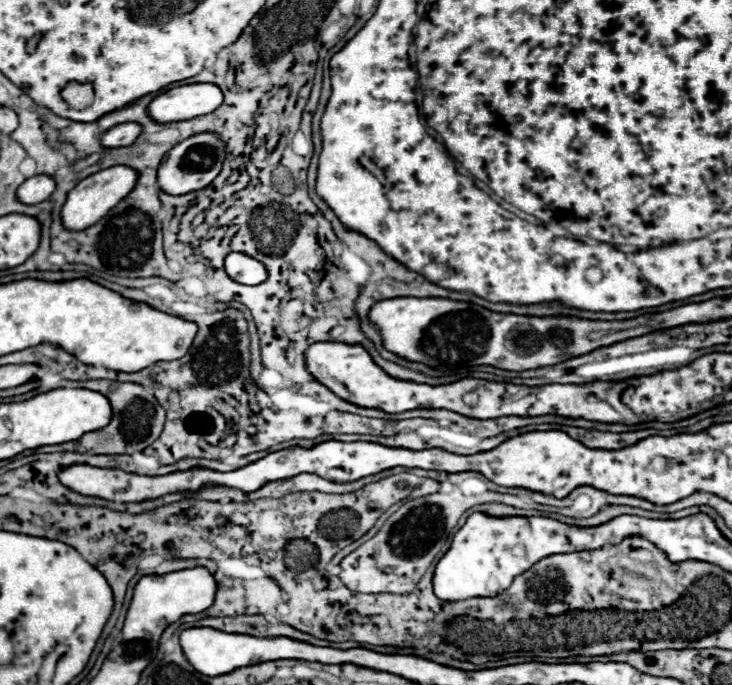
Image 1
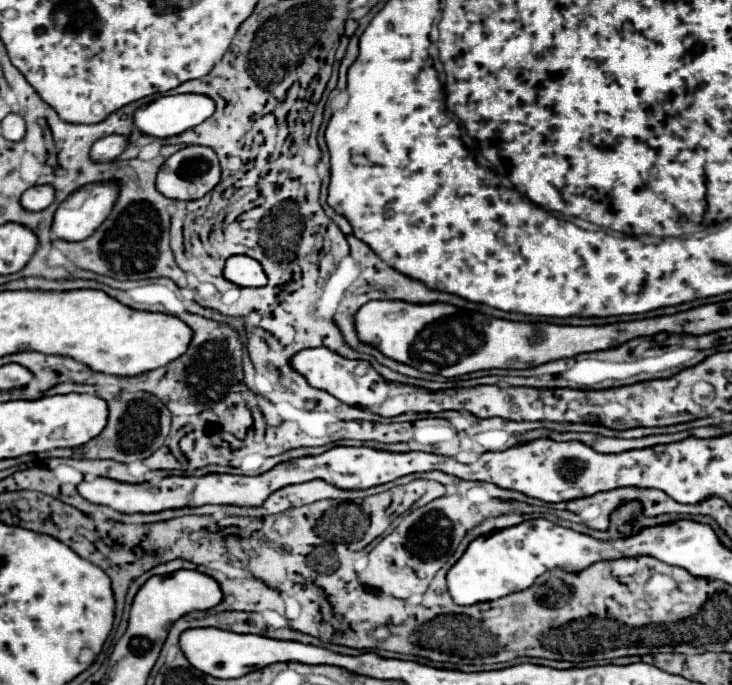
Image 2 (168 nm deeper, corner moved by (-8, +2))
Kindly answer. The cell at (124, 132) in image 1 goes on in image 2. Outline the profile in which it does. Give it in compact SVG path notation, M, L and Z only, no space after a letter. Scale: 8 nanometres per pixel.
M106 135L102 139L98 139L92 149L90 149L90 159L96 163L106 163L106 161L114 161L124 149L126 149L126 137L122 135Z

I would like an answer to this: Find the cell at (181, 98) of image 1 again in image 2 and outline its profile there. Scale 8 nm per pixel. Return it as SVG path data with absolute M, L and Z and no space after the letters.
M164 95L134 111L134 127L142 135L168 139L200 125L214 109L206 95Z

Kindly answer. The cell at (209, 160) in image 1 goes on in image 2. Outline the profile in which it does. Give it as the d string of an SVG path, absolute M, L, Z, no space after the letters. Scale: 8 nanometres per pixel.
M186 145L184 149L176 151L170 159L164 161L156 177L156 189L168 199L194 201L210 193L218 185L218 181L220 181L220 161L216 159L216 153L210 147Z

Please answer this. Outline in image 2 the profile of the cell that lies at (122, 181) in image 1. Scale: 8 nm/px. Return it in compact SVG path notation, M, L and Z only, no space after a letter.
M92 183L74 191L54 213L52 231L64 241L88 239L110 215L116 201L116 183Z

